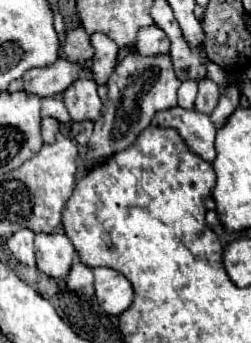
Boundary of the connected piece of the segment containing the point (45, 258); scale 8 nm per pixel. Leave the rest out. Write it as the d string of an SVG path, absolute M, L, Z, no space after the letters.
M37 234L35 254L41 272L51 278L65 278L73 266L75 248L65 234Z

